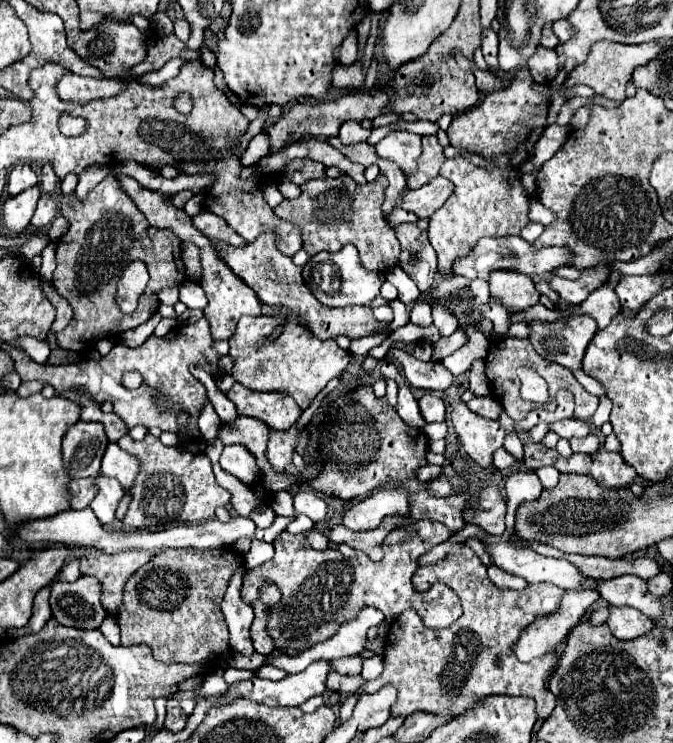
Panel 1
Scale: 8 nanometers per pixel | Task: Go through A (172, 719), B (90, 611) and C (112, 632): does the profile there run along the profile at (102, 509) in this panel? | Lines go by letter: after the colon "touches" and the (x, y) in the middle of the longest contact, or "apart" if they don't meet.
A: apart
B: apart
C: apart

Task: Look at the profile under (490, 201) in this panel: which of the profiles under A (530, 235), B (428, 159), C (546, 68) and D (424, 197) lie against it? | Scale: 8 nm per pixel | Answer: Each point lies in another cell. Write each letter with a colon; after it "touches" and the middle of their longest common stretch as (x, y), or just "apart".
A: touches (522, 227)
B: touches (440, 167)
C: touches (530, 72)
D: touches (448, 197)

